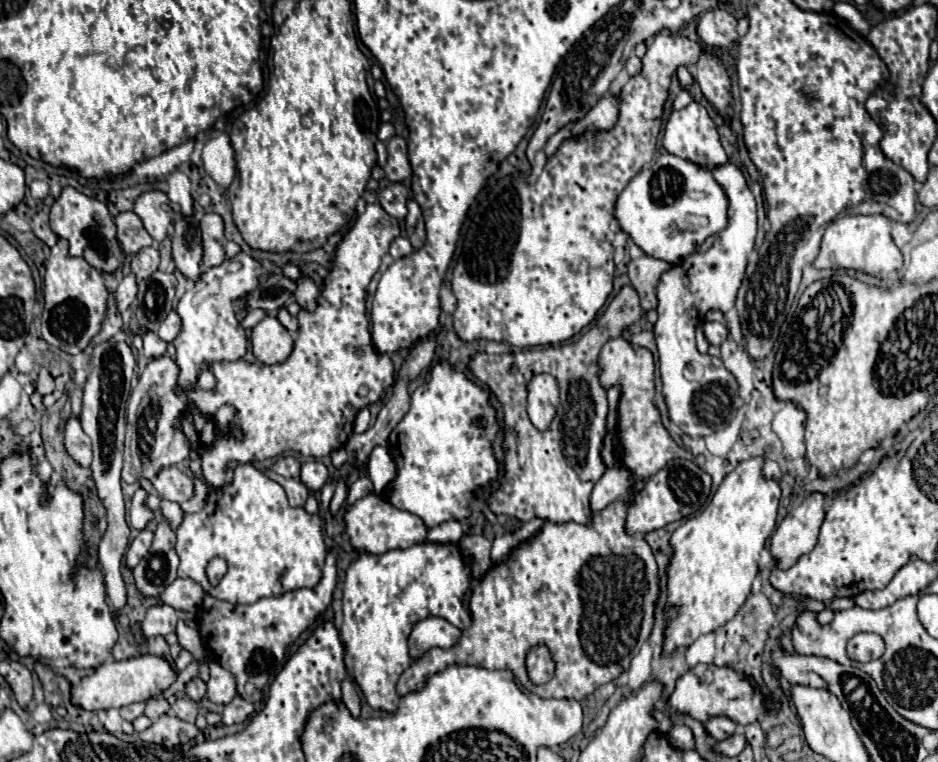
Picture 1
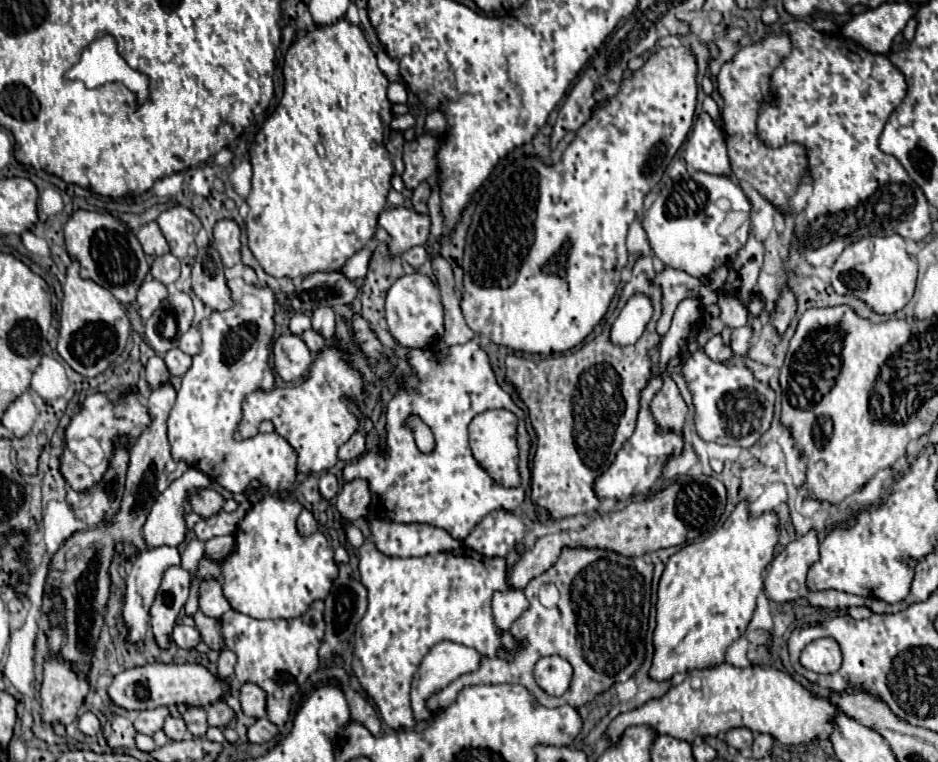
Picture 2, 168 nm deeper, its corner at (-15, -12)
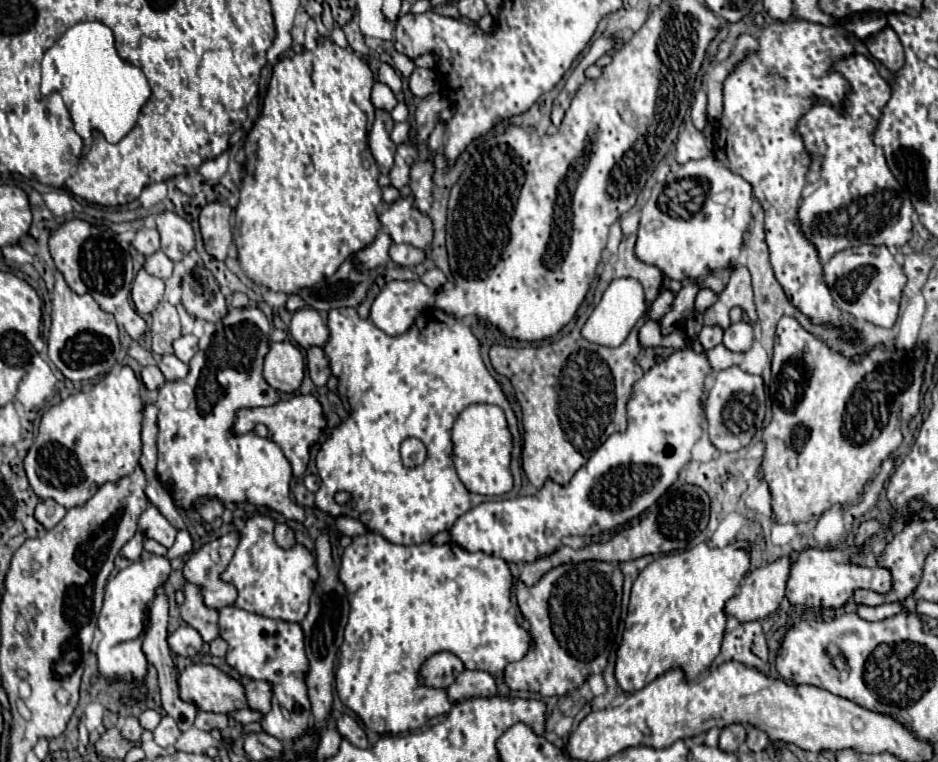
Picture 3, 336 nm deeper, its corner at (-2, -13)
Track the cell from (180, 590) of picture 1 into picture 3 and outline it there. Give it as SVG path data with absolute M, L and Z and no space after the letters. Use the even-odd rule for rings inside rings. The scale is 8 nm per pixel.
M228 533L196 553L190 555L188 563L184 565L184 577L190 583L196 583L204 591L204 601L210 607L226 607L234 605L238 593L232 583L222 581L222 573L226 571L226 565L230 563L234 549L238 545L238 533Z

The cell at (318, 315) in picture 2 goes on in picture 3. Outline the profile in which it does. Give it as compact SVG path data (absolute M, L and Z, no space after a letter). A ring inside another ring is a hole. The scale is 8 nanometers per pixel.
M298 309L292 315L292 323L290 323L290 335L294 337L294 341L308 349L308 347L322 347L324 343L328 343L330 337L330 329L326 325L326 321L322 319L322 315L316 309Z

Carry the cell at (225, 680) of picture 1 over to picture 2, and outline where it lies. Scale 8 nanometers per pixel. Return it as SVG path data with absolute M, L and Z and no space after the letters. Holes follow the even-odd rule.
M243 684L239 690L239 702L245 716L265 716L265 696L263 690L255 684Z

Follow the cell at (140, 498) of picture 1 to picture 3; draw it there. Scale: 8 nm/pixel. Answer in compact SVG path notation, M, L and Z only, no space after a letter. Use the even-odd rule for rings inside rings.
M148 505L146 507L146 511L140 515L140 521L138 521L138 529L142 531L142 533L146 533L146 537L152 537L152 539L156 539L160 545L164 545L164 547L172 547L172 543L174 543L174 539L176 539L176 533L178 533L178 529L176 527L172 527L168 521L166 521L166 517L162 517L160 513L158 513L158 509L154 509L154 505Z

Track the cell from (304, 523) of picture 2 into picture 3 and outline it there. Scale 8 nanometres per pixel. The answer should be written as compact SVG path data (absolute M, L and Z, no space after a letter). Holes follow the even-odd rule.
M284 523L276 525L276 529L274 529L274 539L276 539L278 547L282 547L282 549L290 549L290 547L296 543L296 541L294 541L294 531L292 531L288 525L284 525Z

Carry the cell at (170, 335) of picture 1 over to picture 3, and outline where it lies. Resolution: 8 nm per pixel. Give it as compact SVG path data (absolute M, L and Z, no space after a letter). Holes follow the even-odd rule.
M182 335L178 341L174 341L174 353L184 363L188 363L196 351L198 351L198 337L194 335Z

